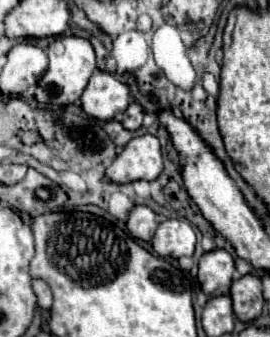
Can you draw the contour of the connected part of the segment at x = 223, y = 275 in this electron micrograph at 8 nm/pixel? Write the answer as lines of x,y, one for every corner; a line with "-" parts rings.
213,249
199,259
197,279
207,297
227,295
235,273
235,261
225,249

